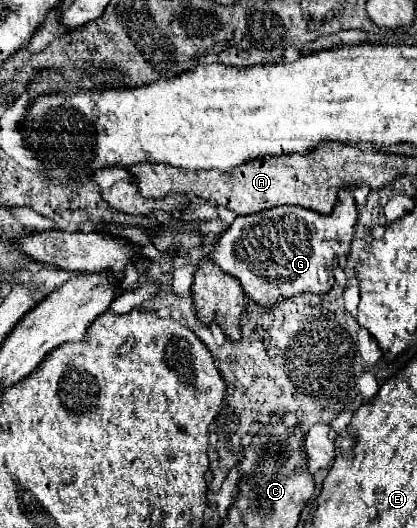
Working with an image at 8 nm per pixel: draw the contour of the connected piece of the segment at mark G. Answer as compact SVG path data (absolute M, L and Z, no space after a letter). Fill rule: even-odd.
M346 186L338 190L338 202L332 214L328 216L302 206L276 206L264 212L236 216L234 224L218 238L214 252L210 252L206 258L218 264L224 272L230 272L232 276L236 276L246 296L262 306L272 306L278 302L278 298L290 298L292 294L300 294L300 292L326 294L334 284L332 272L338 266L338 256L350 252L356 220L358 220L358 212L356 212L354 196L352 196L352 190Z

